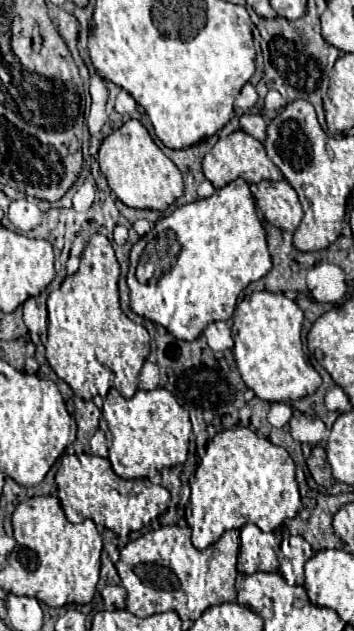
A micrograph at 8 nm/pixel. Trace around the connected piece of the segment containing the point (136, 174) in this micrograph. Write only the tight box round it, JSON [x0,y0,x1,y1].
[98,120,184,212]

